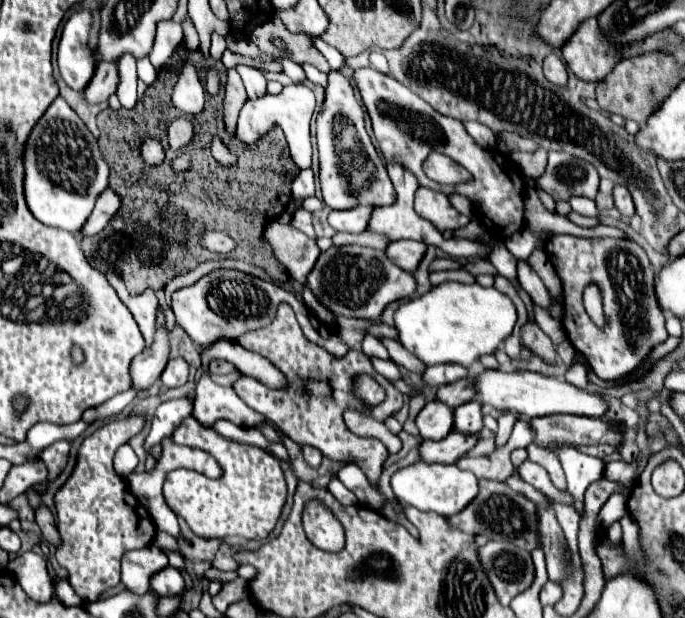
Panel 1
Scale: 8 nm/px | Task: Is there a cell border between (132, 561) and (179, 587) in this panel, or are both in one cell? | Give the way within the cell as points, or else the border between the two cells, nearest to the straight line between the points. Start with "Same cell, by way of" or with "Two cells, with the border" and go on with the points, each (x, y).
Two cells, with the border (150, 589), (152, 577), (154, 575), (157, 575), (161, 570), (163, 570), (163, 568), (166, 568), (170, 563)

